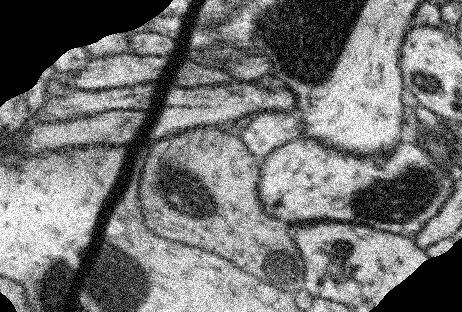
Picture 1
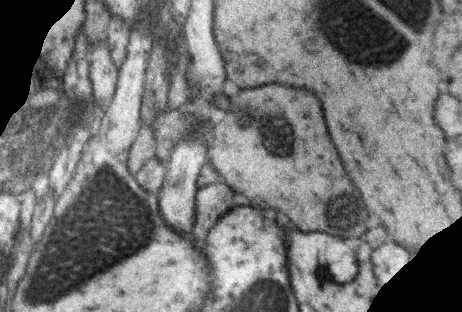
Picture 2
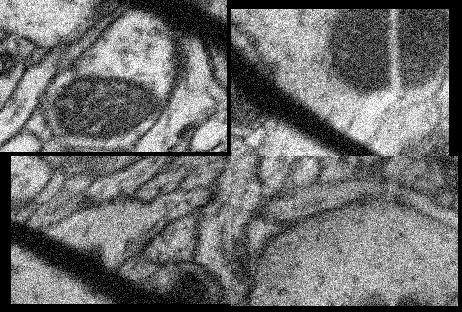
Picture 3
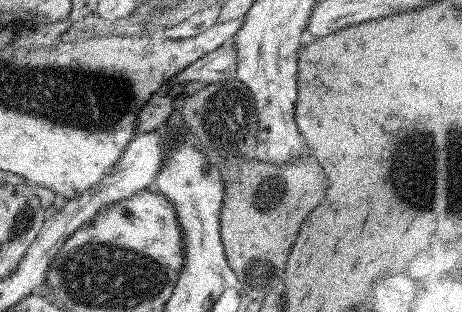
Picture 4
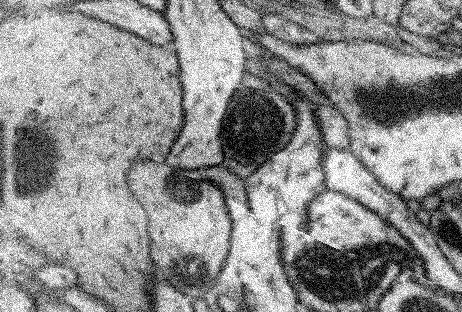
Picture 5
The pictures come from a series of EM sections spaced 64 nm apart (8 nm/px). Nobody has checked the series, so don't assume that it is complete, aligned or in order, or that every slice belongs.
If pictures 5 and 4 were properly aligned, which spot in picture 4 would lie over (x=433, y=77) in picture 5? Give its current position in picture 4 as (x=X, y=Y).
(x=38, y=69)

